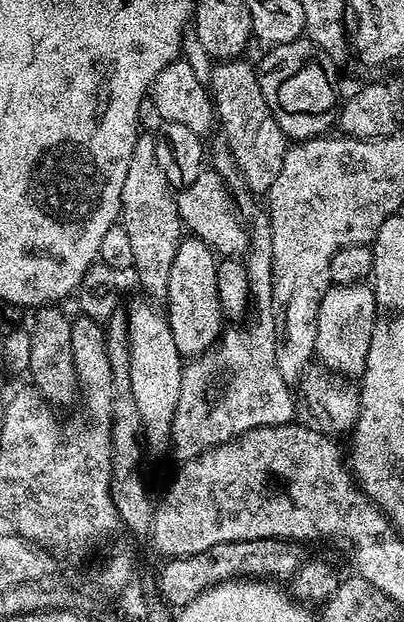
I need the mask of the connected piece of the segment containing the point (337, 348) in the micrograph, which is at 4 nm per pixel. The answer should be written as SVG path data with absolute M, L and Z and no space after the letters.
M332 284L325 299L321 299L321 311L317 311L315 357L318 364L341 377L362 378L365 359L369 355L369 343L373 340L376 315L375 291L370 284Z

